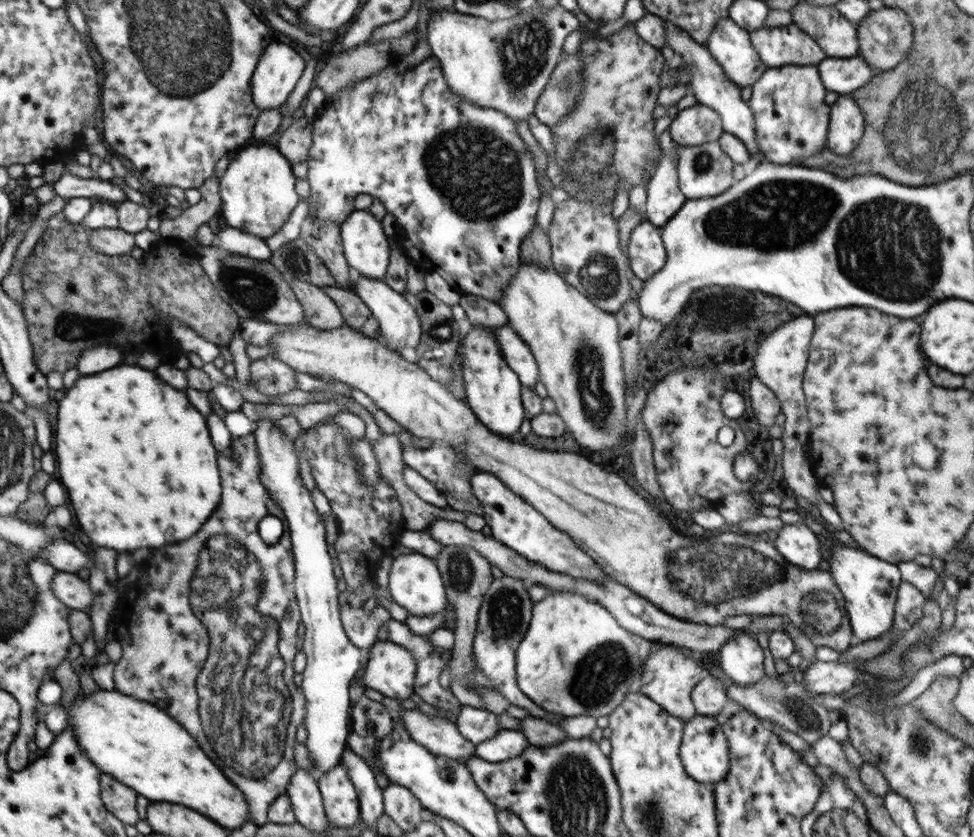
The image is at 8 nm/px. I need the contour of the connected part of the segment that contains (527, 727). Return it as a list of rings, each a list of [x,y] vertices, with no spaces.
[[[530,714],[522,719],[521,723],[519,732],[522,732],[529,743],[536,747],[555,745],[569,737],[558,725]]]

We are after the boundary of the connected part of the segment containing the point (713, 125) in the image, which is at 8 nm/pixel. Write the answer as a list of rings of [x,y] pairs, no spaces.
[[[701,103],[679,112],[668,130],[674,142],[686,147],[718,141],[724,133],[720,116]]]

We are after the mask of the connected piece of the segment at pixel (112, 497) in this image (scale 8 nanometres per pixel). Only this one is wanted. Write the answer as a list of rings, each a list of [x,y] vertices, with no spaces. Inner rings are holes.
[[[116,366],[112,370],[106,370],[94,376],[84,376],[58,402],[56,414],[58,414],[56,416],[58,448],[55,450],[55,458],[58,460],[58,474],[60,474],[62,484],[66,486],[66,492],[70,494],[68,498],[72,502],[74,514],[80,520],[84,532],[90,536],[94,546],[104,546],[104,548],[114,548],[114,550],[138,550],[138,548],[148,548],[148,546],[158,548],[158,546],[174,544],[198,532],[200,526],[212,516],[212,512],[220,504],[220,476],[218,476],[218,466],[216,466],[216,450],[210,440],[206,418],[196,408],[192,408],[184,392],[178,392],[176,388],[168,386],[154,372],[148,372],[136,366]]]

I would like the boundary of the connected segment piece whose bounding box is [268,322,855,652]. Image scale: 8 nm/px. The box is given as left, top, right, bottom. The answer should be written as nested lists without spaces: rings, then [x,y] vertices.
[[[302,322],[302,325],[274,335],[268,343],[274,348],[275,358],[295,372],[315,377],[327,376],[345,382],[351,388],[362,390],[373,404],[413,436],[430,438],[436,444],[464,450],[479,472],[498,477],[512,493],[532,504],[552,526],[573,538],[610,578],[630,588],[660,610],[684,621],[708,626],[724,624],[728,616],[740,614],[788,616],[789,622],[804,631],[817,647],[826,646],[842,652],[855,643],[844,596],[828,571],[809,571],[788,563],[776,550],[774,543],[764,536],[726,532],[718,536],[697,537],[678,533],[662,510],[658,510],[652,502],[629,486],[628,477],[619,468],[616,474],[612,474],[578,454],[539,450],[525,443],[510,442],[510,438],[493,433],[478,420],[467,403],[440,383],[439,377],[429,375],[416,363],[406,361],[399,352],[390,350],[380,338],[362,334],[346,324],[337,329],[320,330]]]

